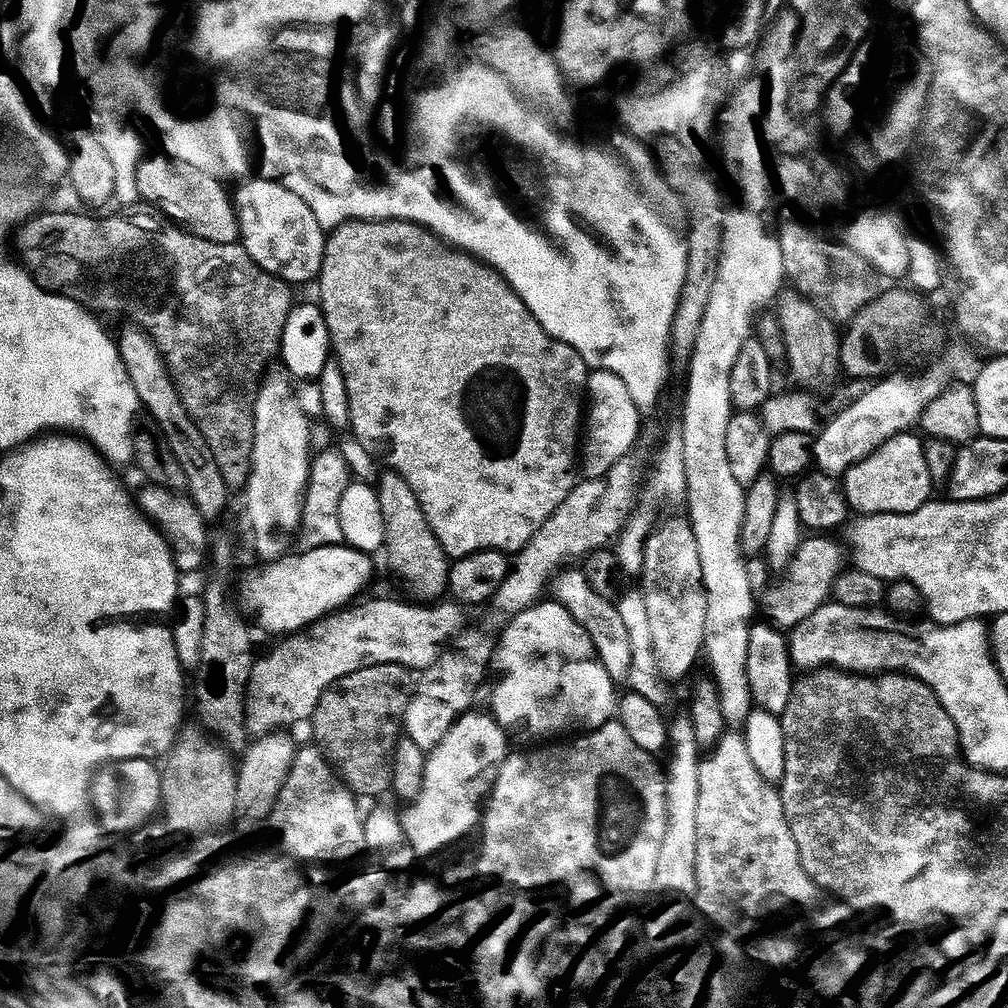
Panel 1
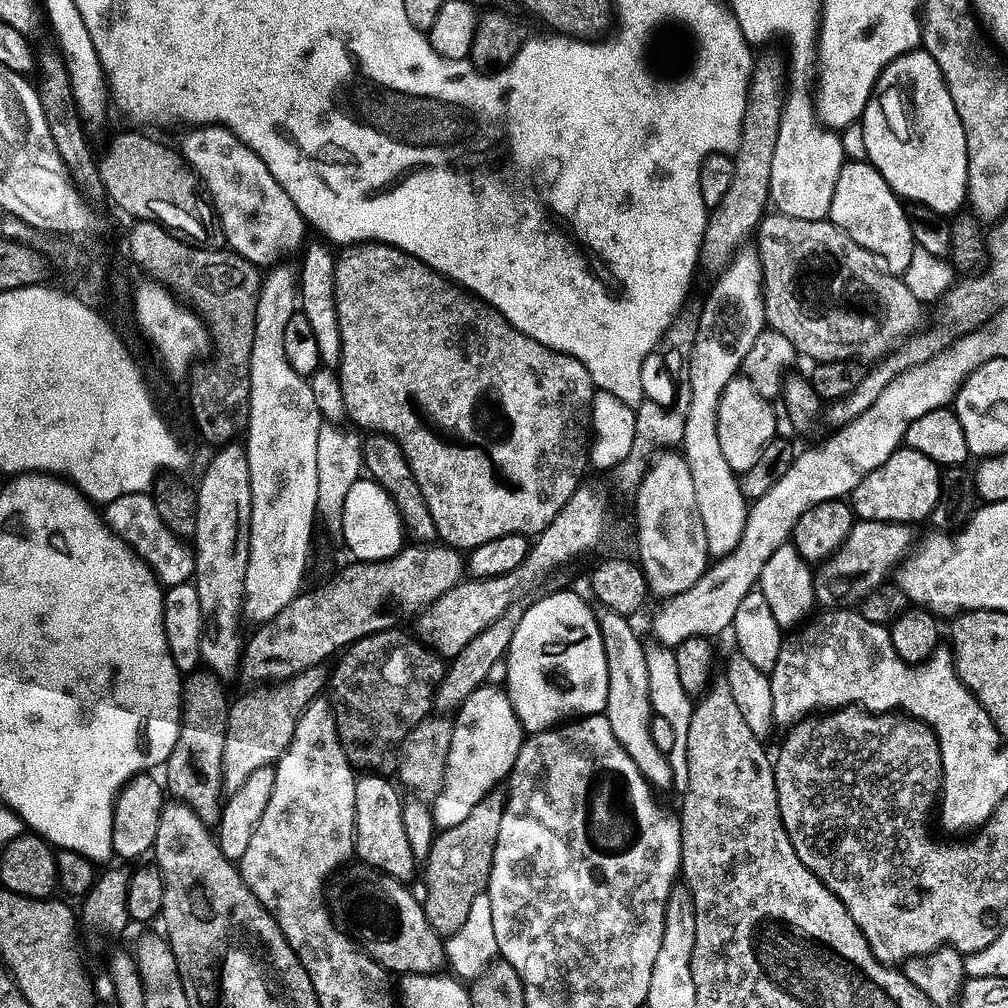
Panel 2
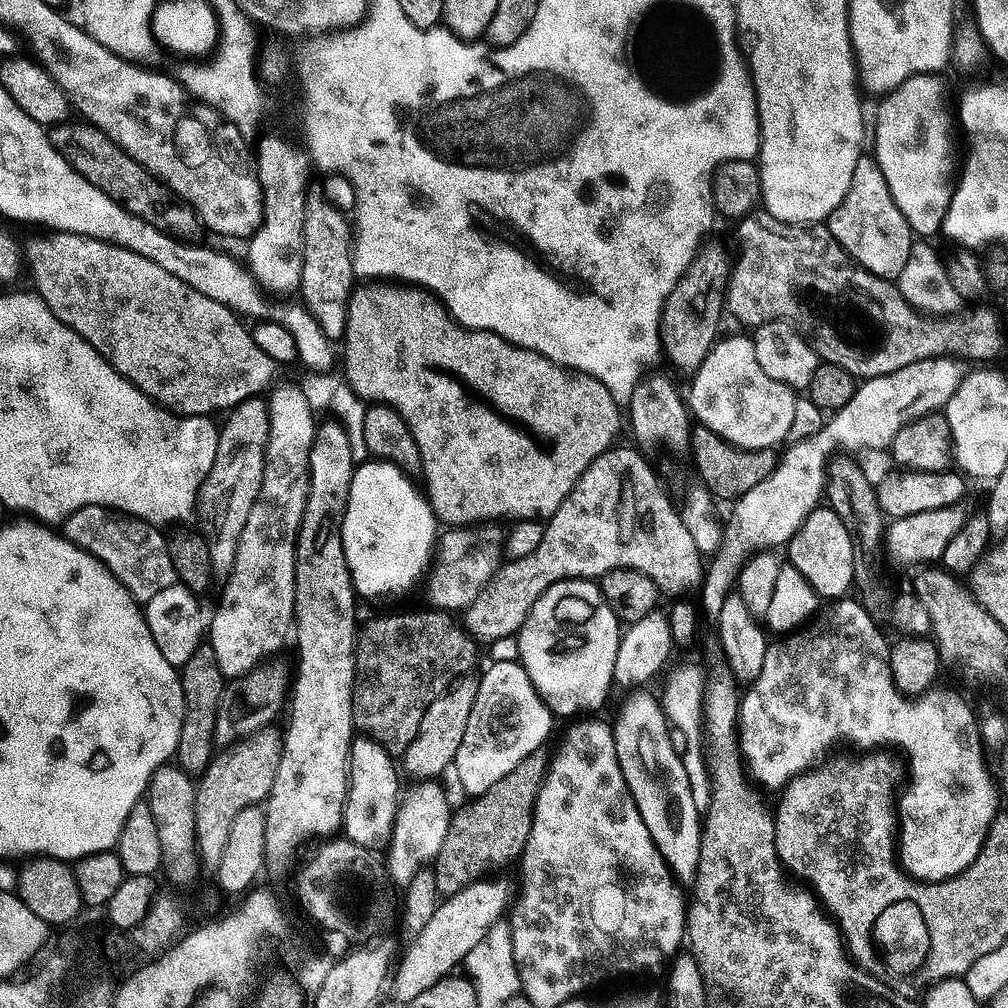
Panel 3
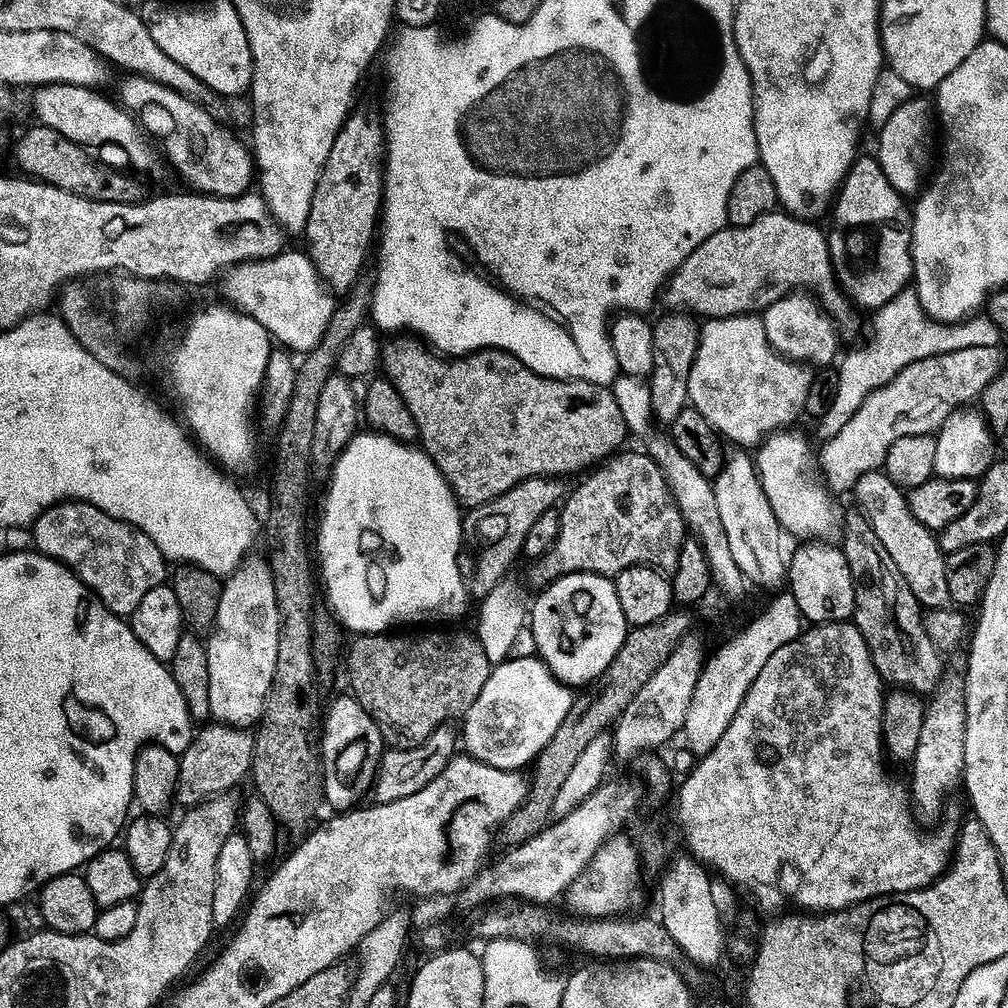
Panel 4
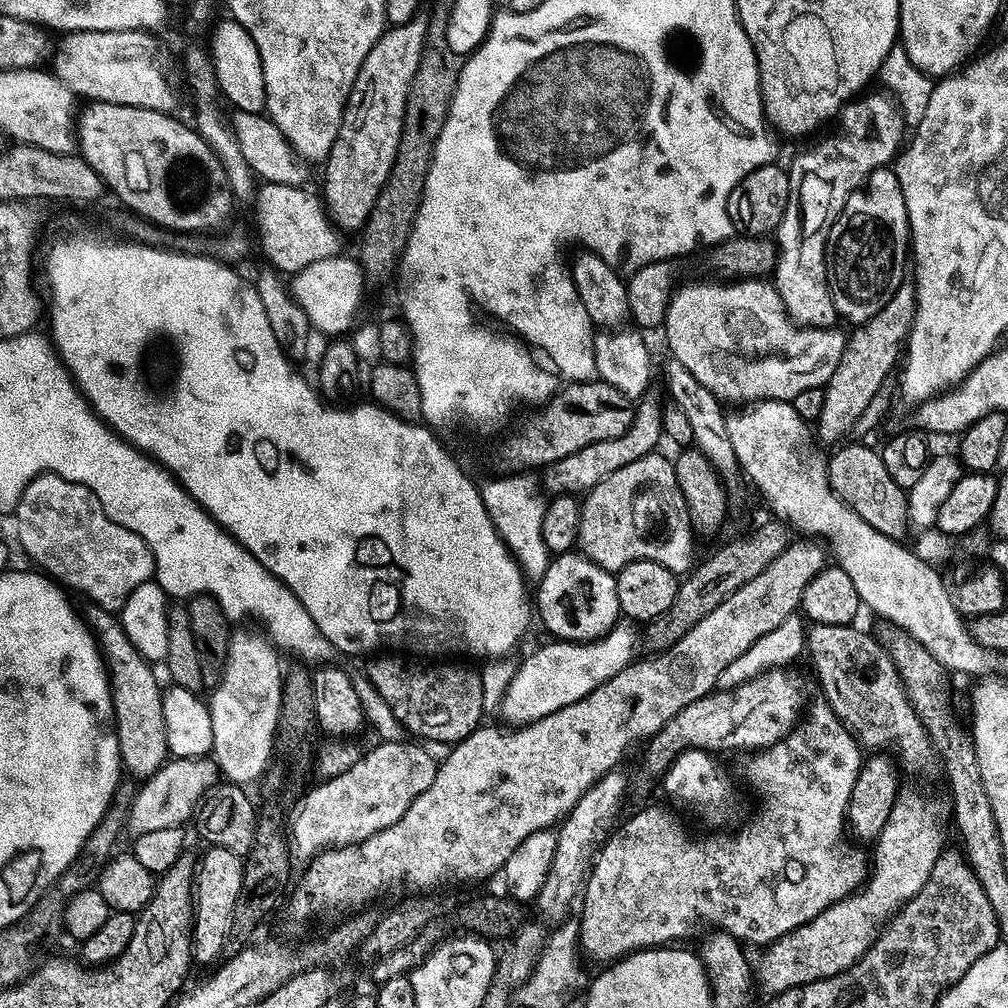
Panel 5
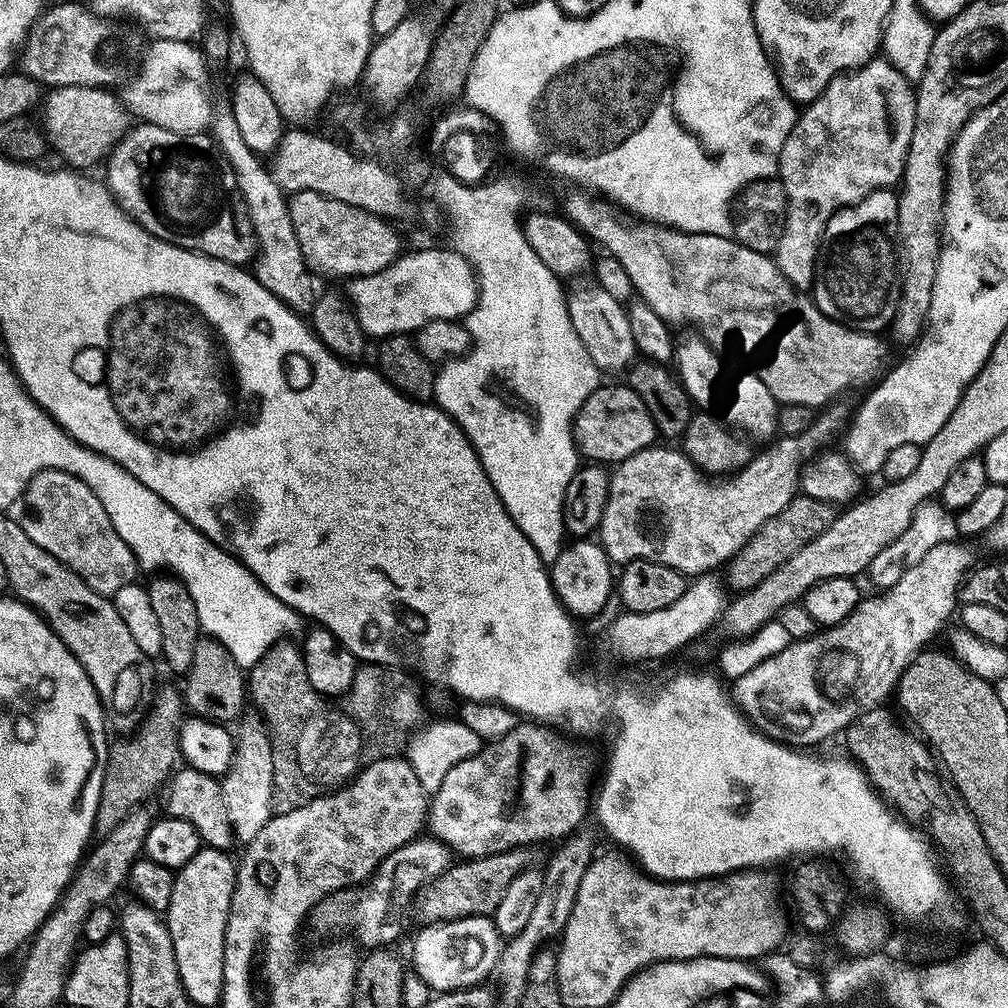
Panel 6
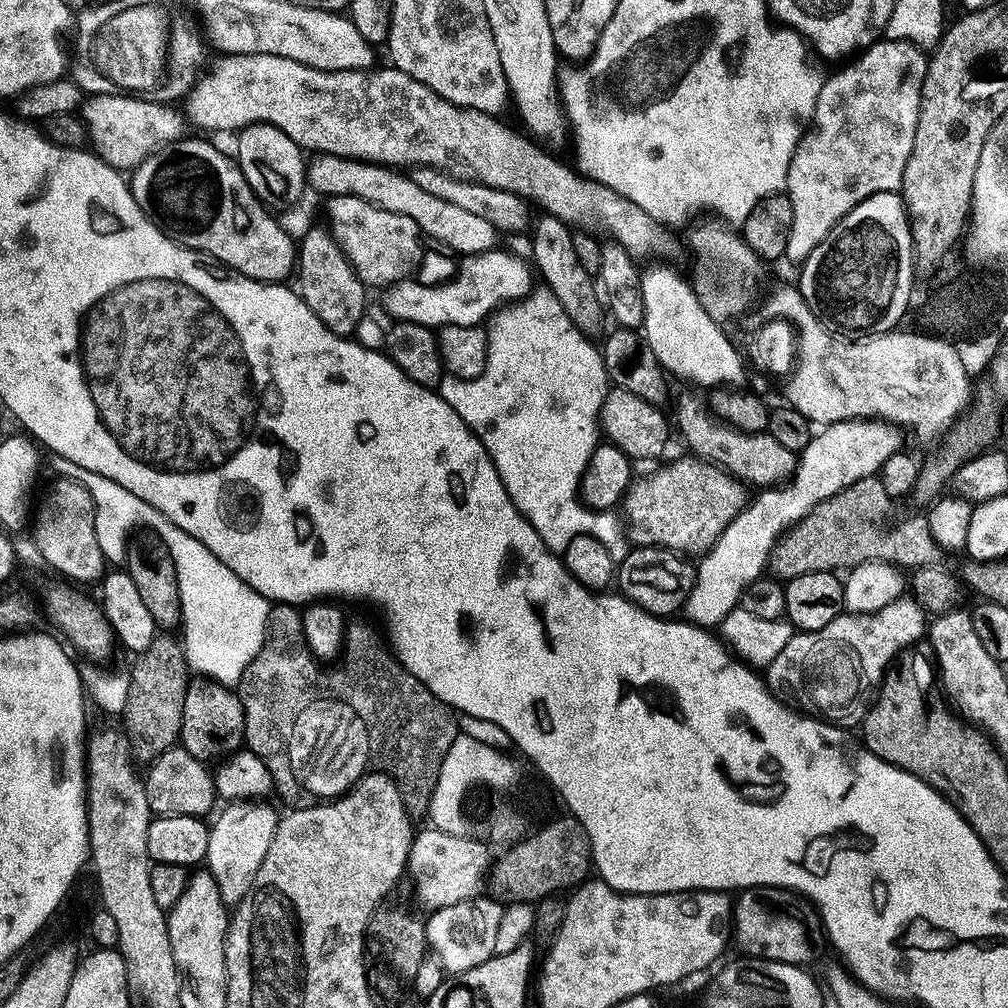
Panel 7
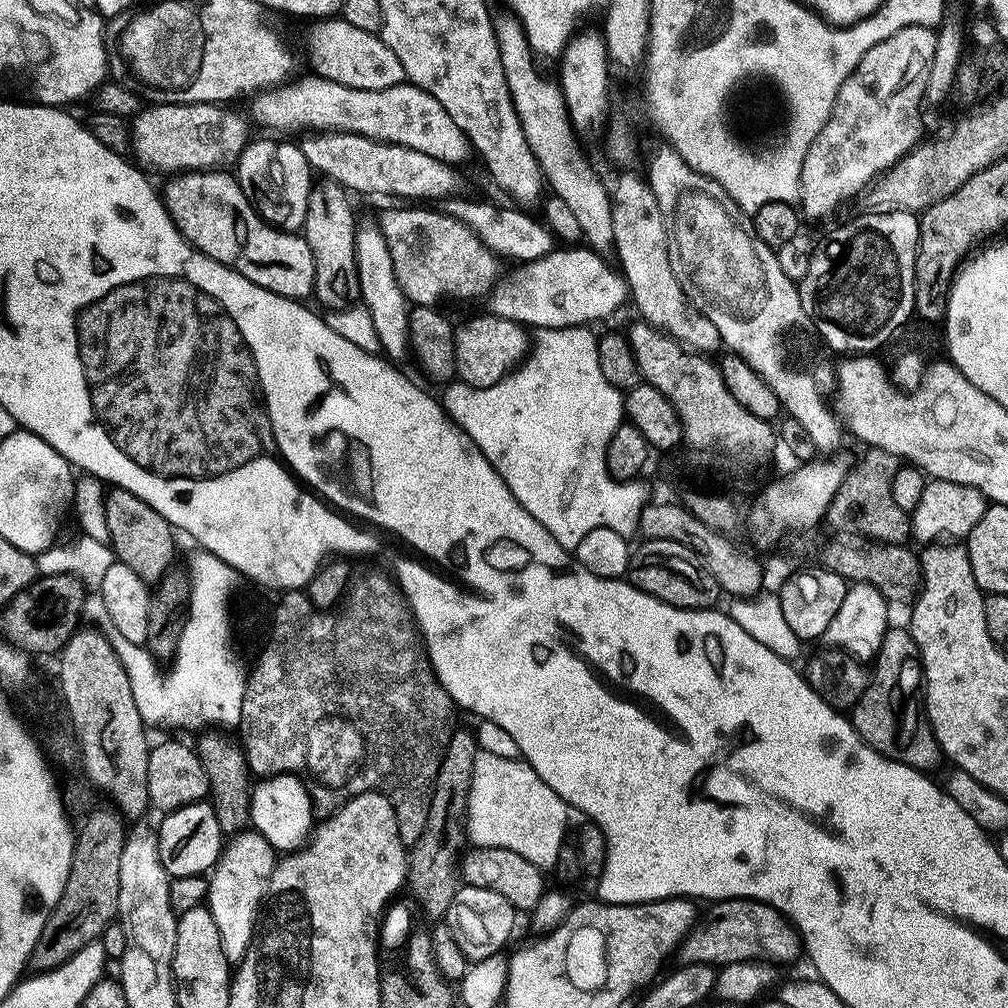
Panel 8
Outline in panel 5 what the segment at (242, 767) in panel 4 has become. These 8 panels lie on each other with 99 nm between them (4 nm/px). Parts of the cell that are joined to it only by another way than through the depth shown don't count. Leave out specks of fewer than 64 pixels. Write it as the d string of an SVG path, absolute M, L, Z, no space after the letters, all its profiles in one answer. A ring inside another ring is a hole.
M169 759L154 778L143 781L137 791L136 800L132 804L132 813L128 816L127 835L132 838L158 830L183 829L187 820L191 821L197 815L198 809L204 803L214 788L221 783L220 767L215 759L181 760Z

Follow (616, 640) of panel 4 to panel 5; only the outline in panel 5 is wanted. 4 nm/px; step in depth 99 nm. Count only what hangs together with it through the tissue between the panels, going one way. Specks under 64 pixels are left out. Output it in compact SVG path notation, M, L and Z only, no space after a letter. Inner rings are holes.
M579 554L558 556L548 565L548 573L539 581L540 608L538 604L538 620L544 623L549 637L569 644L590 644L608 635L613 628L621 623L622 613L618 594L616 593L616 576L602 570L594 562Z

